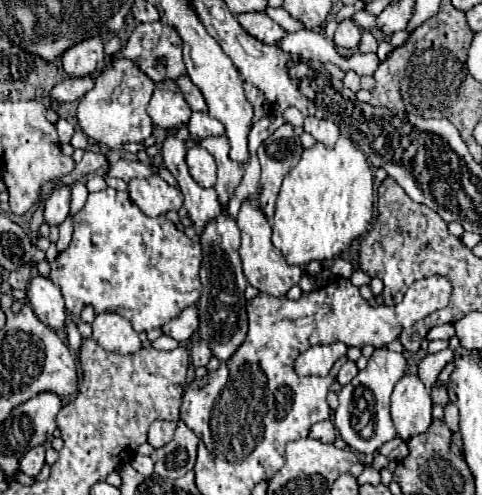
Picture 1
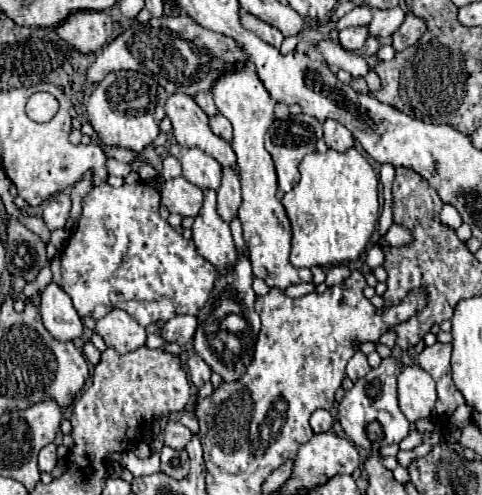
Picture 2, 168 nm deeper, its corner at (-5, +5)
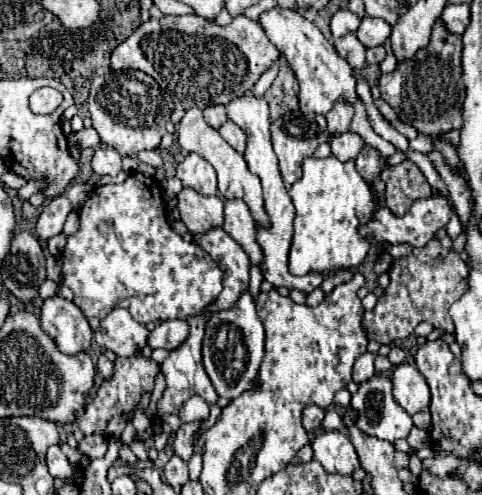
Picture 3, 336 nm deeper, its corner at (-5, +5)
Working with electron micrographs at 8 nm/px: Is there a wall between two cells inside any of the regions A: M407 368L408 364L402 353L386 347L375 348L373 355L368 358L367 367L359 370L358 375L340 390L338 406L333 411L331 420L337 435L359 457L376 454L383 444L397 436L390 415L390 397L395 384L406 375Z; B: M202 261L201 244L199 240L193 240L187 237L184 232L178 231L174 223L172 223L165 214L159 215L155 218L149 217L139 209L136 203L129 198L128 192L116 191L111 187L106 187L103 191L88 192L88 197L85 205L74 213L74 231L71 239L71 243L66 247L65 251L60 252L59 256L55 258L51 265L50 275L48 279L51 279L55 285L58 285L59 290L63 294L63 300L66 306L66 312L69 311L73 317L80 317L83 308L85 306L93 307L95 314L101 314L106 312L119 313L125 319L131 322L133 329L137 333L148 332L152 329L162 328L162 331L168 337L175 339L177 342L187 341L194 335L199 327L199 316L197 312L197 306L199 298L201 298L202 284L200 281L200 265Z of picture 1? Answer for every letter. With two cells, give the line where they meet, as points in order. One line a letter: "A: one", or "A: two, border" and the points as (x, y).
A: one
B: two, border (195, 306), (187, 306), (162, 328)

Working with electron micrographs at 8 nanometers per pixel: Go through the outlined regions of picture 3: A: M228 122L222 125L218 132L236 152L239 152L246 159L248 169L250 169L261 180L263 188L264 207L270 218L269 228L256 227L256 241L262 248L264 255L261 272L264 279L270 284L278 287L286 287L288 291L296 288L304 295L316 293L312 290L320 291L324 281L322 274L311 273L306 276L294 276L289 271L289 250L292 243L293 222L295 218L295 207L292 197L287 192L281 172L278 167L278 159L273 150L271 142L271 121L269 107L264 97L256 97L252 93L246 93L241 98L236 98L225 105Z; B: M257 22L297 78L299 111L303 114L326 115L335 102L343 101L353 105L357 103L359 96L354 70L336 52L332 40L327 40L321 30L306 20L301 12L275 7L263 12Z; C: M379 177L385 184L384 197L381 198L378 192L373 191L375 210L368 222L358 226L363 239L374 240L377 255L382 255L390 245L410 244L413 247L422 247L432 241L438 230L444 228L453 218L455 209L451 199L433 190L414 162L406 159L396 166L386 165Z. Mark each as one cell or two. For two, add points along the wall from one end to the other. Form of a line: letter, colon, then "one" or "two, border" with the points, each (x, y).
A: two, border (229, 120), (233, 121), (245, 134), (246, 144), (243, 155)
B: one
C: two, border (432, 188), (427, 197), (417, 199), (402, 214), (390, 210), (383, 198)

